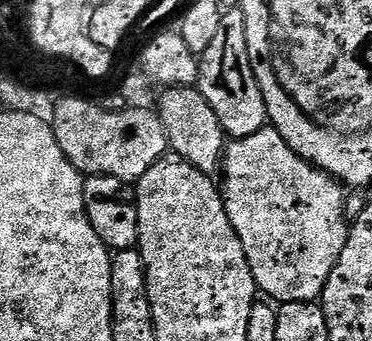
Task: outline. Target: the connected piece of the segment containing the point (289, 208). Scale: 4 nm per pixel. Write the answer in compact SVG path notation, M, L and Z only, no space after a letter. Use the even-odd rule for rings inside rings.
M270 126L257 130L257 134L249 134L249 138L231 140L226 145L221 161L221 191L223 193L223 205L225 214L229 214L229 222L233 222L233 230L237 230L237 238L241 238L241 246L245 246L245 258L249 258L249 270L255 279L255 287L263 292L272 301L279 300L280 305L293 302L315 302L322 297L323 288L327 285L329 274L333 274L333 266L337 266L337 258L341 258L341 250L345 250L349 220L343 217L343 192L338 180L324 174L319 168L313 168L309 162L302 160L289 146L285 146L285 138L277 134L277 130Z

